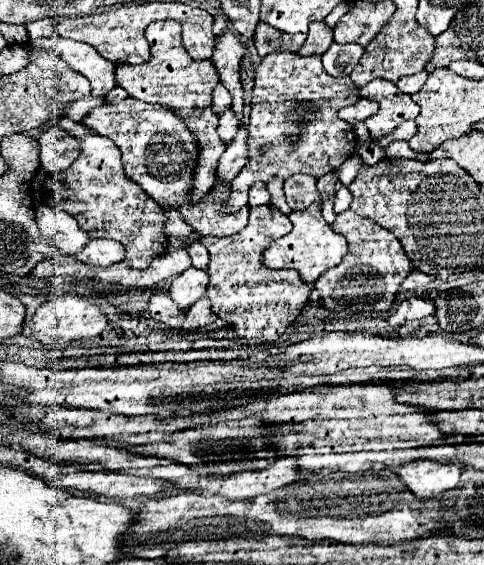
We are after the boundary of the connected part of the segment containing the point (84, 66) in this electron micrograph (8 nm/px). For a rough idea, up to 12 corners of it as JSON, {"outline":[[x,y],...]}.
{"outline":[[60,35],[30,41],[50,49],[92,83],[92,95],[116,87],[116,65],[86,43]]}

